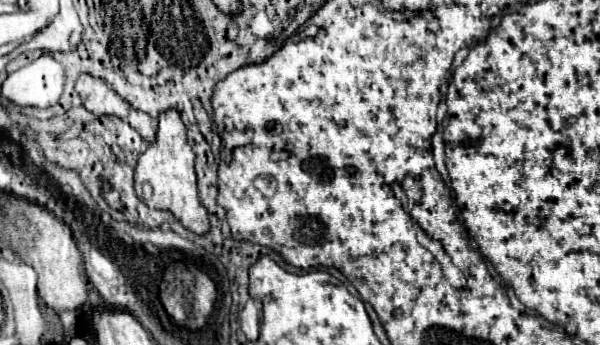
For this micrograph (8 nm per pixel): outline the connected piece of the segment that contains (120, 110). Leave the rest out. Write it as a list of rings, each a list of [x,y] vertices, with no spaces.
[[[82,74],[76,82],[76,92],[82,98],[82,104],[92,114],[114,114],[118,118],[136,118],[136,122],[152,122],[152,118],[144,112],[134,110],[124,102],[108,84],[100,78],[92,78],[90,74]]]

